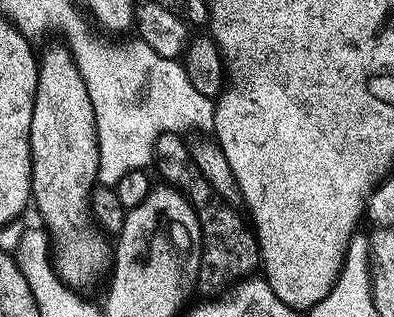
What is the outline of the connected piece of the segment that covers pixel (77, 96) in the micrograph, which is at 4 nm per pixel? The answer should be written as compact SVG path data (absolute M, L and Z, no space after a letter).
M69 51L62 52L46 52L41 53L40 63L38 65L38 89L34 95L34 110L32 112L32 126L30 127L30 165L32 166L32 174L30 175L30 191L32 193L33 207L38 207L38 212L42 215L41 223L44 225L46 232L49 233L52 240L52 261L61 280L75 290L83 290L89 284L94 284L102 275L109 273L112 268L112 244L108 239L107 233L99 228L95 218L94 211L90 208L90 196L93 195L96 181L98 178L98 131L96 130L96 117L94 115L94 107L88 98L88 90L84 78L80 74L80 70L76 66L73 57Z

